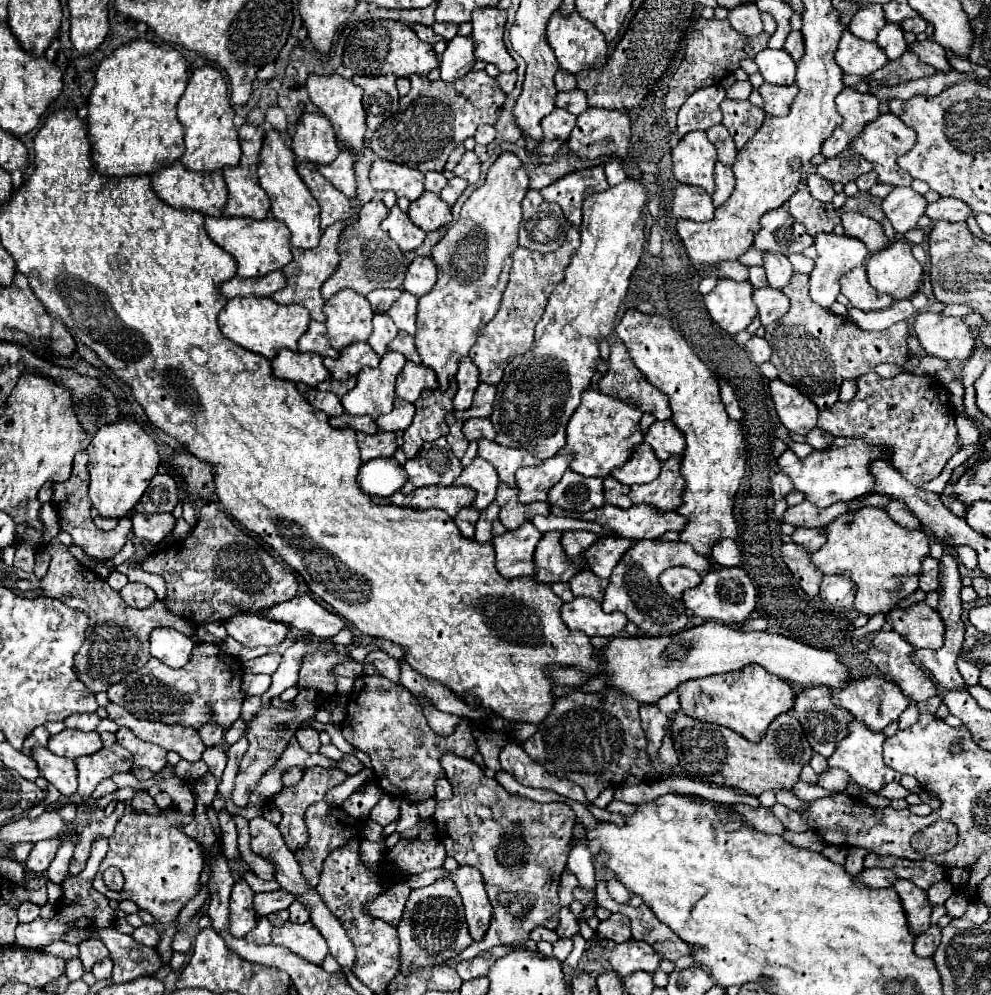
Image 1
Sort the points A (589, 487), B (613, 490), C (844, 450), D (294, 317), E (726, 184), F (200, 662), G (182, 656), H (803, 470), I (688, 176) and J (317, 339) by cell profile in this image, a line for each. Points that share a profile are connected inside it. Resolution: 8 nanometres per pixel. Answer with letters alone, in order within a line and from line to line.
A
B
C H
D
E
F
G
I
J

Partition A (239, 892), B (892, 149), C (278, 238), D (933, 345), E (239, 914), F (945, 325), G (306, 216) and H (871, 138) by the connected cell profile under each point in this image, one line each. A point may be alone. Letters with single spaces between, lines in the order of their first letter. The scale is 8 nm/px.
A E
B H
C
D F
G

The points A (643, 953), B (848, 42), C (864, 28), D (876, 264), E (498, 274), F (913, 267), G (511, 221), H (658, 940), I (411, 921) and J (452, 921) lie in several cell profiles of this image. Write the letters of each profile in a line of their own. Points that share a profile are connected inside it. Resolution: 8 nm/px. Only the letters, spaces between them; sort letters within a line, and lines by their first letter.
A
B
C
D F
E G
H
I J

